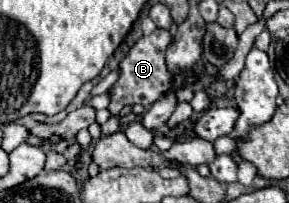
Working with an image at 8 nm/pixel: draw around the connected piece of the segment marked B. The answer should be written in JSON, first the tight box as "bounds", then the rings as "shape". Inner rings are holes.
{"bounds":[108,29,174,115],"shape":[[[156,29],[152,35],[140,37],[132,45],[132,49],[128,51],[128,55],[120,61],[118,83],[114,83],[110,87],[110,91],[108,91],[110,93],[108,111],[112,115],[118,115],[124,105],[132,107],[136,103],[142,103],[148,109],[156,101],[164,99],[168,91],[172,91],[172,87],[174,87],[174,75],[168,71],[166,59],[164,59],[168,45],[170,45],[170,31],[166,31],[166,29]]]}

